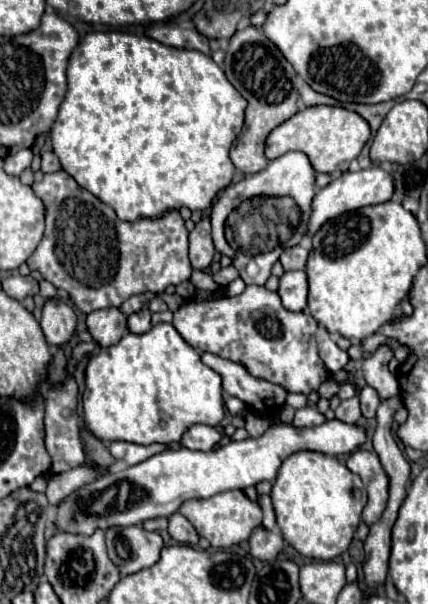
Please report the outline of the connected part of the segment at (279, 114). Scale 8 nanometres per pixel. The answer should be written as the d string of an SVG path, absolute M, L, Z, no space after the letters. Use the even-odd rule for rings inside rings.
M247 25L239 29L227 45L225 51L225 61L221 63L223 73L227 75L229 83L247 99L247 109L245 109L245 129L237 137L235 145L231 147L231 161L235 169L241 173L259 173L269 161L263 155L265 139L267 135L279 127L283 121L293 117L297 113L297 89L303 85L303 79L295 73L291 63L281 55L277 45L273 45L261 29Z

